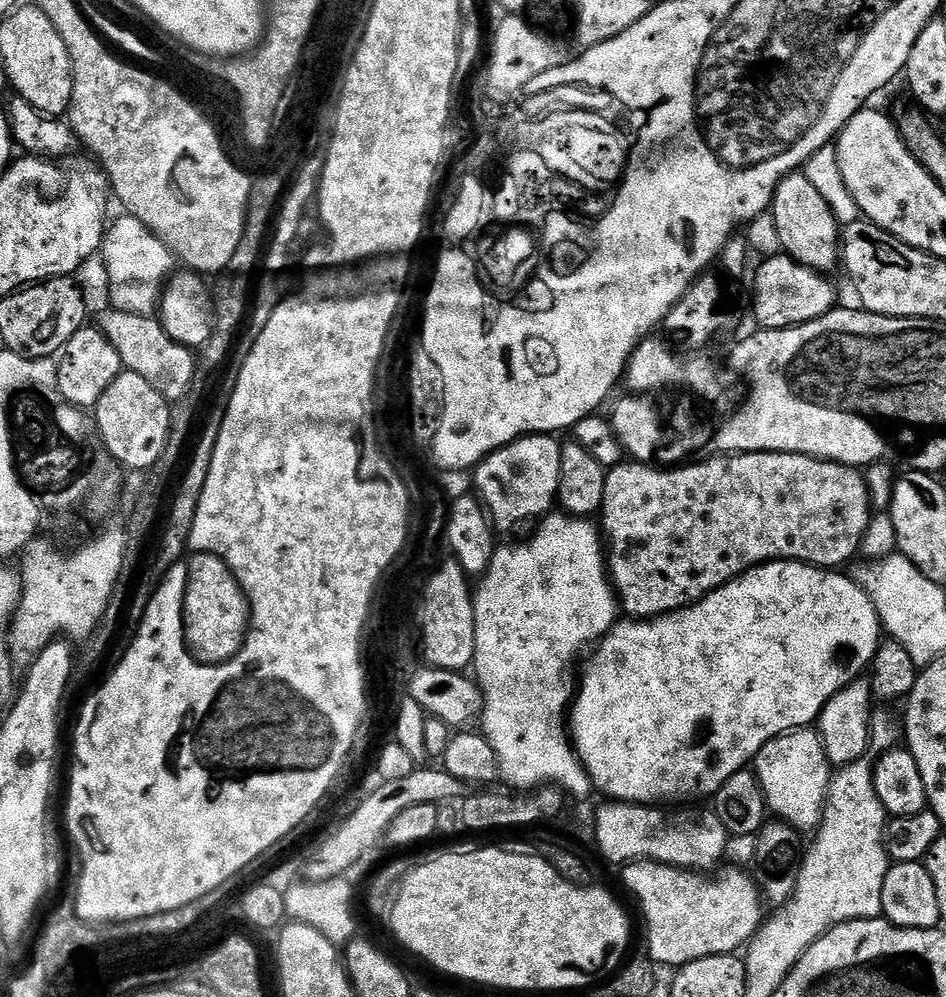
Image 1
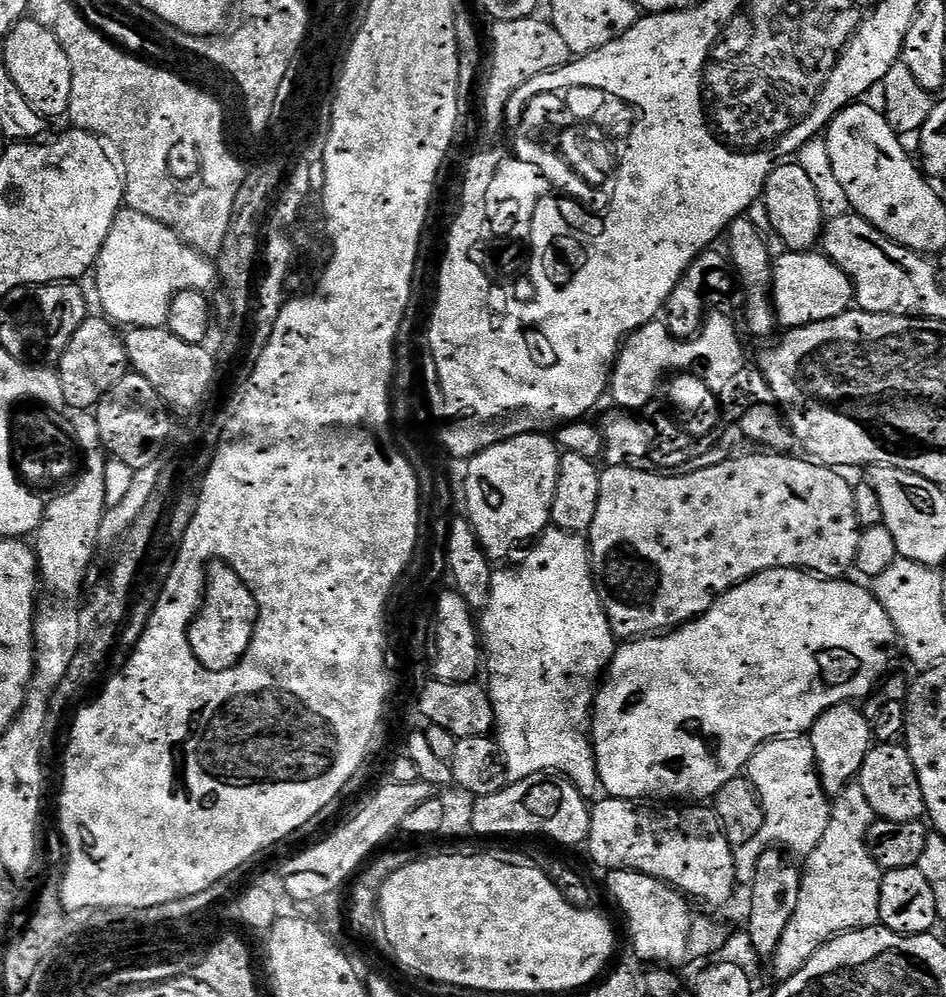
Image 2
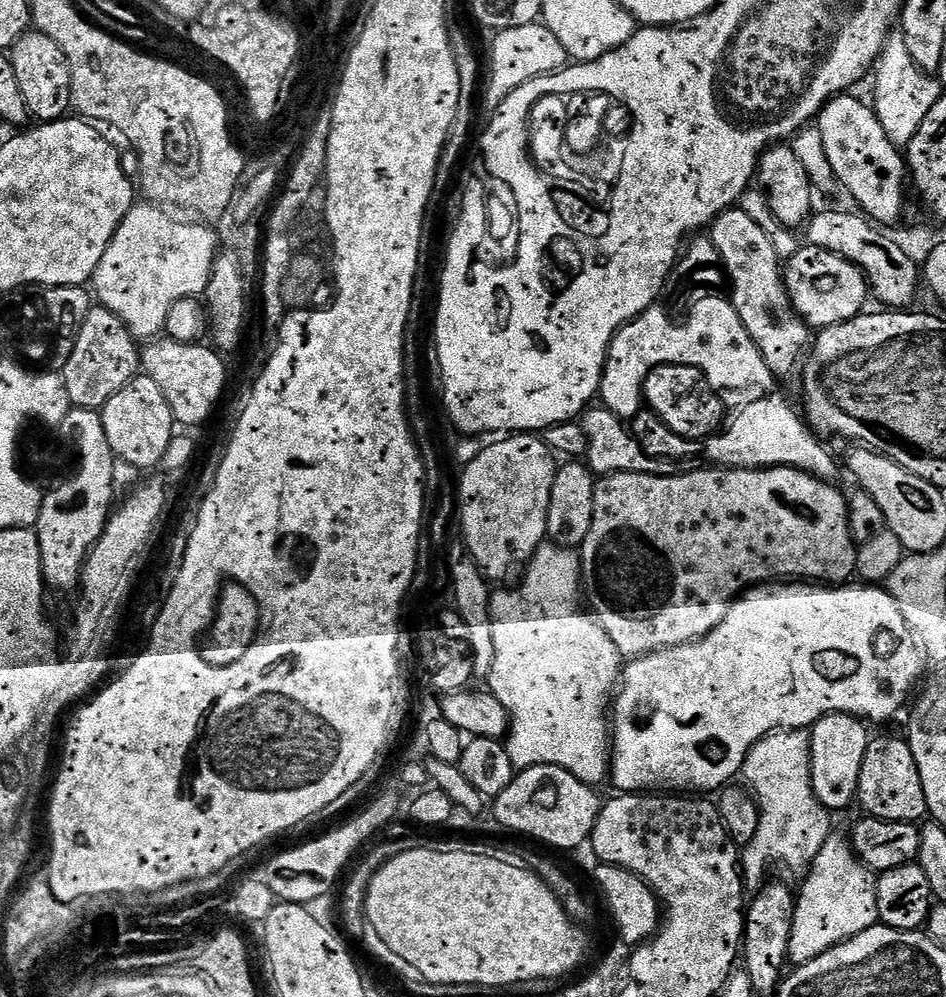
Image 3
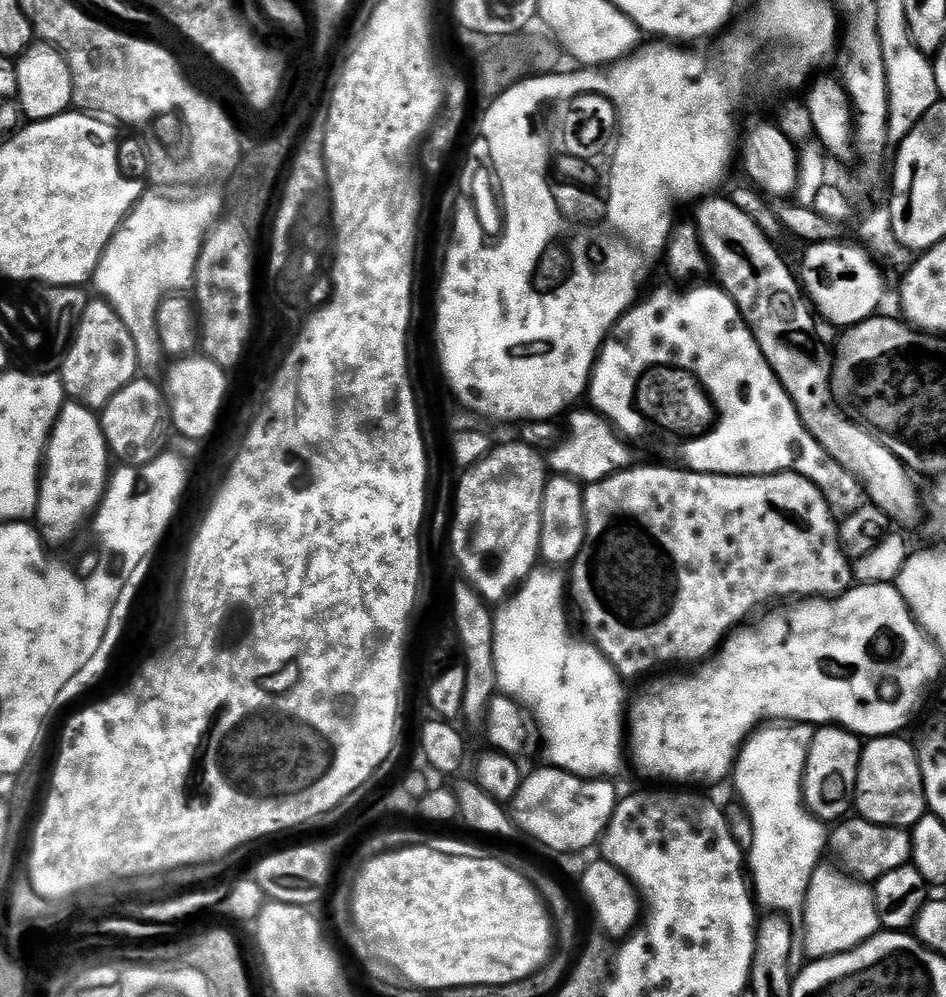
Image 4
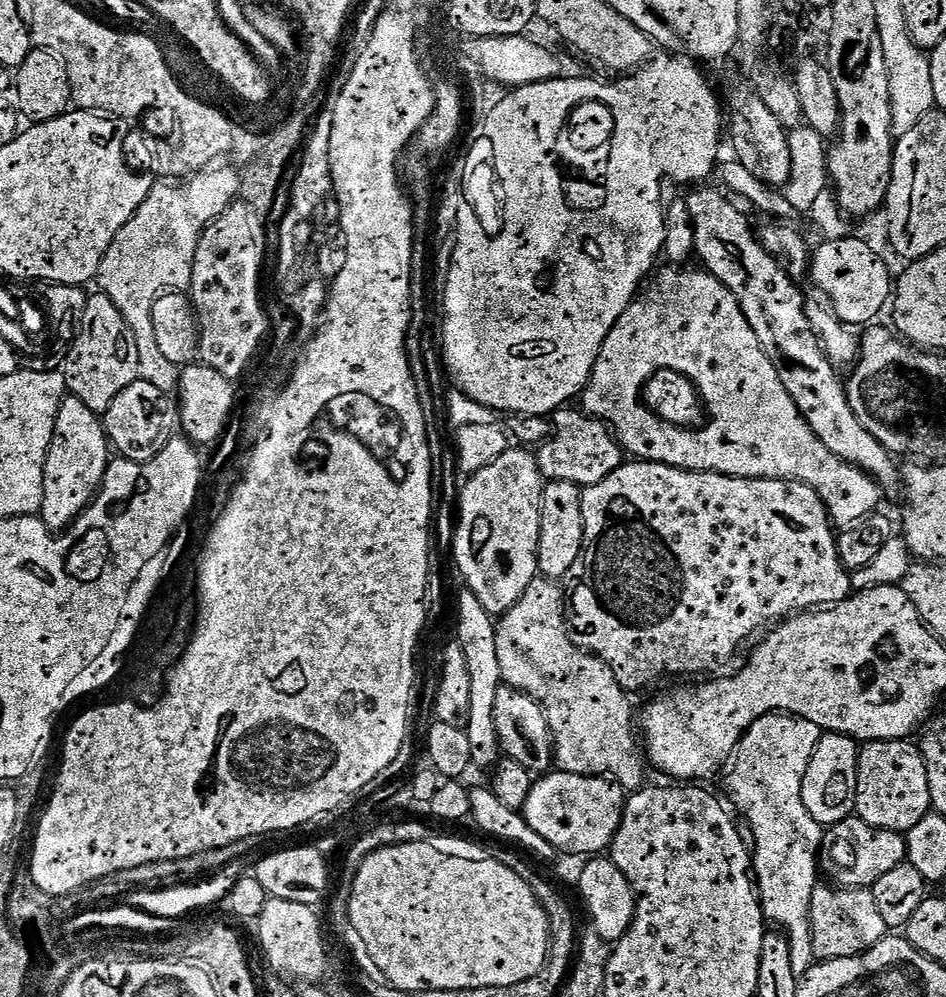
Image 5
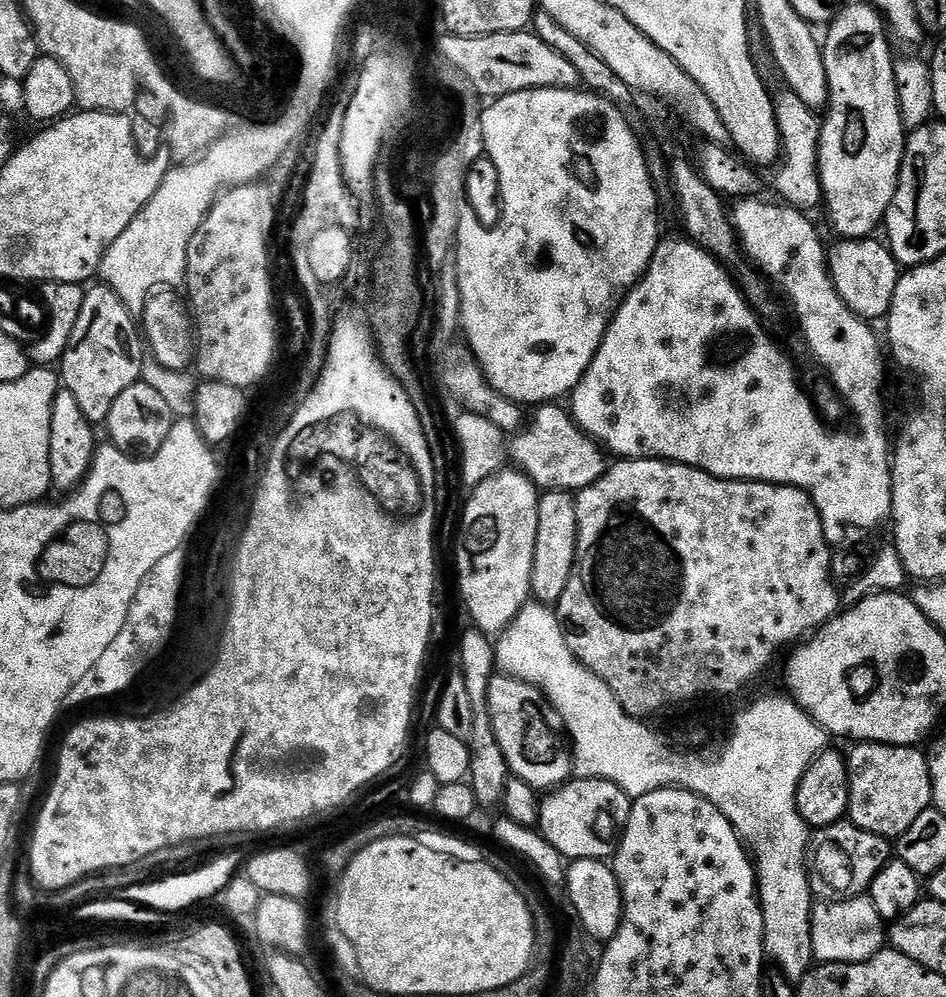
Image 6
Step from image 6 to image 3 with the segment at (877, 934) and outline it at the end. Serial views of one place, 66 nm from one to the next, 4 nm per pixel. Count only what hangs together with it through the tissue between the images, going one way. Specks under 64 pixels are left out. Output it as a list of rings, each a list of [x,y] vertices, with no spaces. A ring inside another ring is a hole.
[[[833,834],[829,836],[827,842],[822,846],[822,850],[818,850],[806,875],[808,877],[805,878],[804,885],[798,888],[793,929],[790,930],[788,959],[796,966],[810,962],[814,958],[826,954],[826,950],[862,934],[862,930],[876,926],[880,918],[878,898],[876,897],[877,877],[864,867],[864,863],[852,849],[851,839],[847,835]]]

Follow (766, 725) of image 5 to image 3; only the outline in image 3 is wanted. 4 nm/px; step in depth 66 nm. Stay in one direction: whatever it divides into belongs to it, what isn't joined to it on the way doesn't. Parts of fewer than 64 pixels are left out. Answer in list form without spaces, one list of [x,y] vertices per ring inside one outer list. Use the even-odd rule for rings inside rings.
[[[781,730],[765,736],[749,750],[742,776],[748,779],[747,787],[754,793],[760,810],[757,833],[742,856],[742,872],[747,883],[759,885],[765,879],[764,871],[775,860],[788,868],[807,869],[834,832],[833,817],[812,789],[809,733]]]

